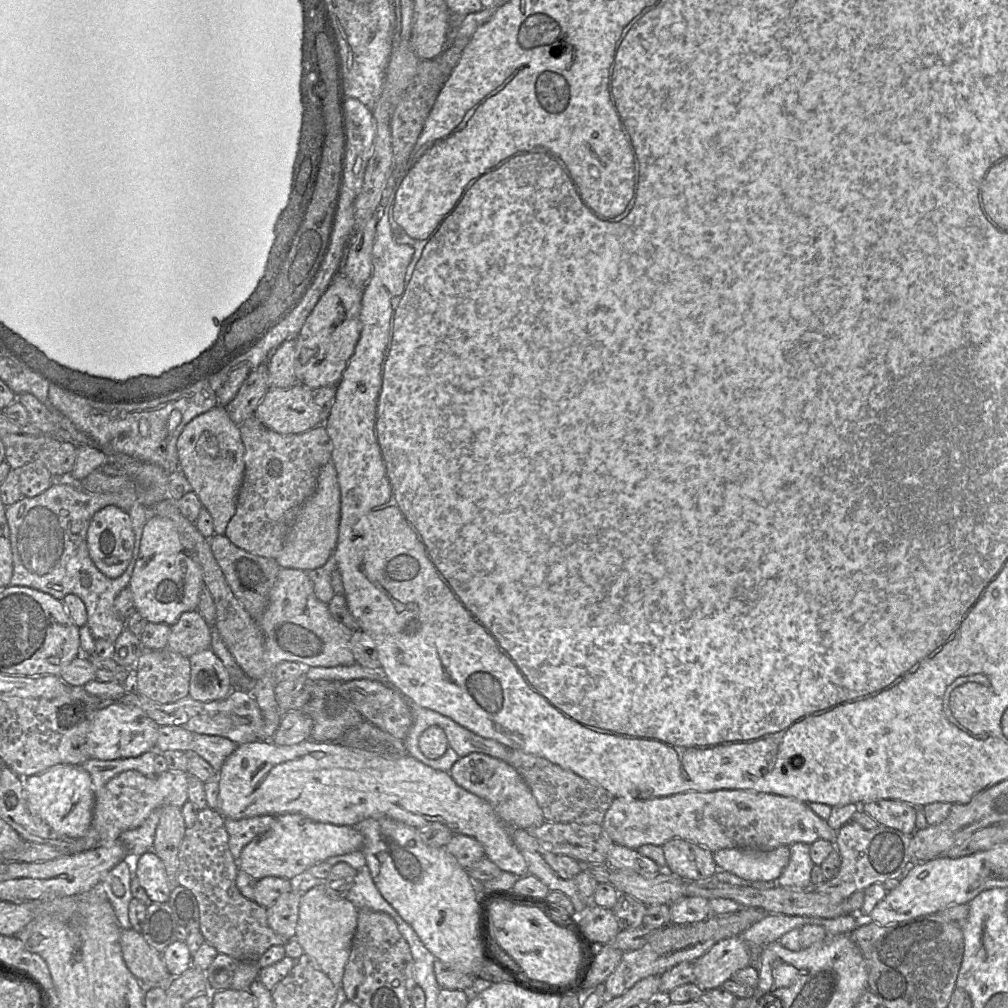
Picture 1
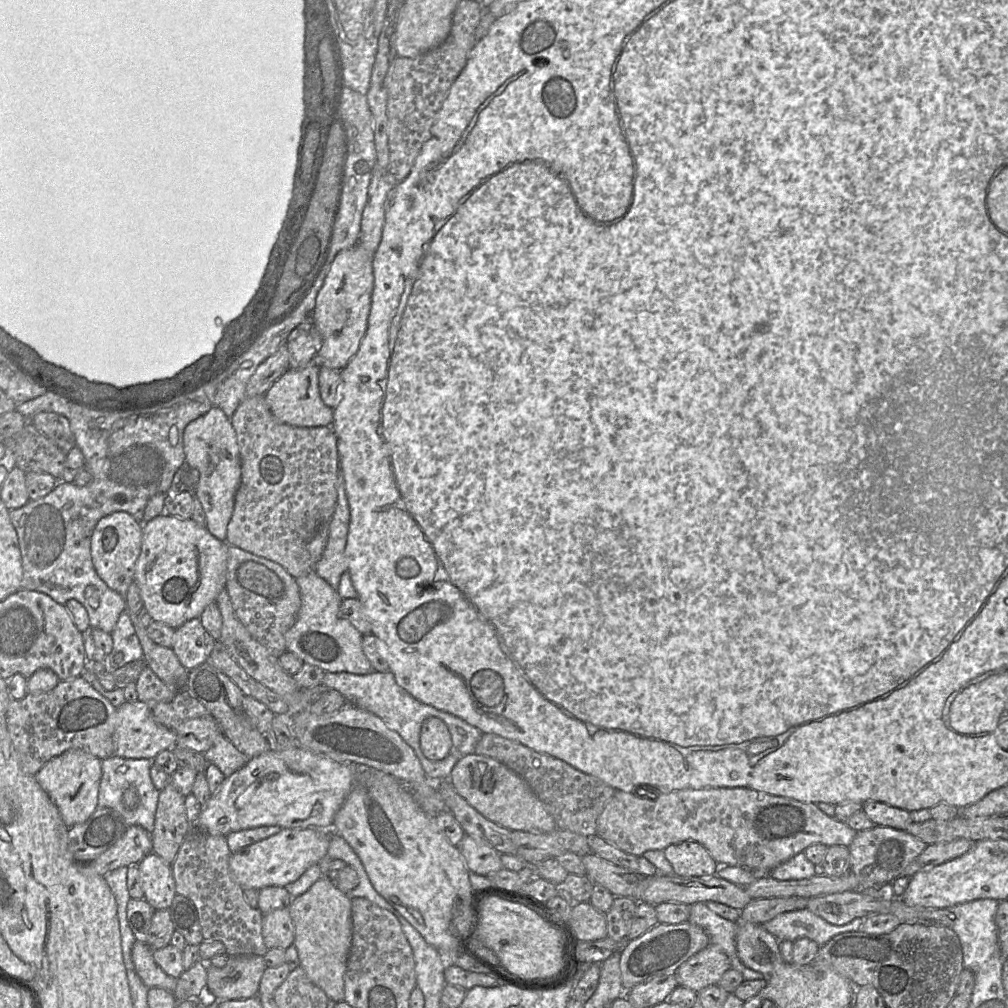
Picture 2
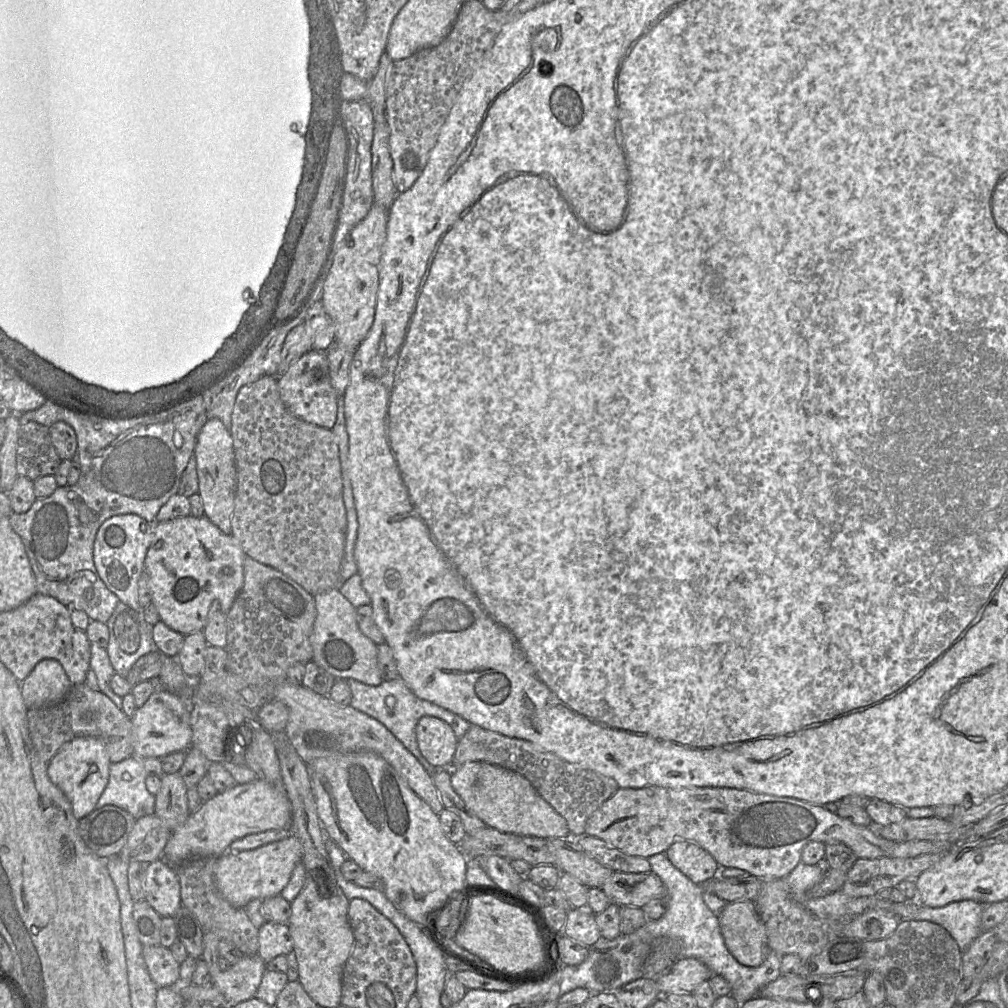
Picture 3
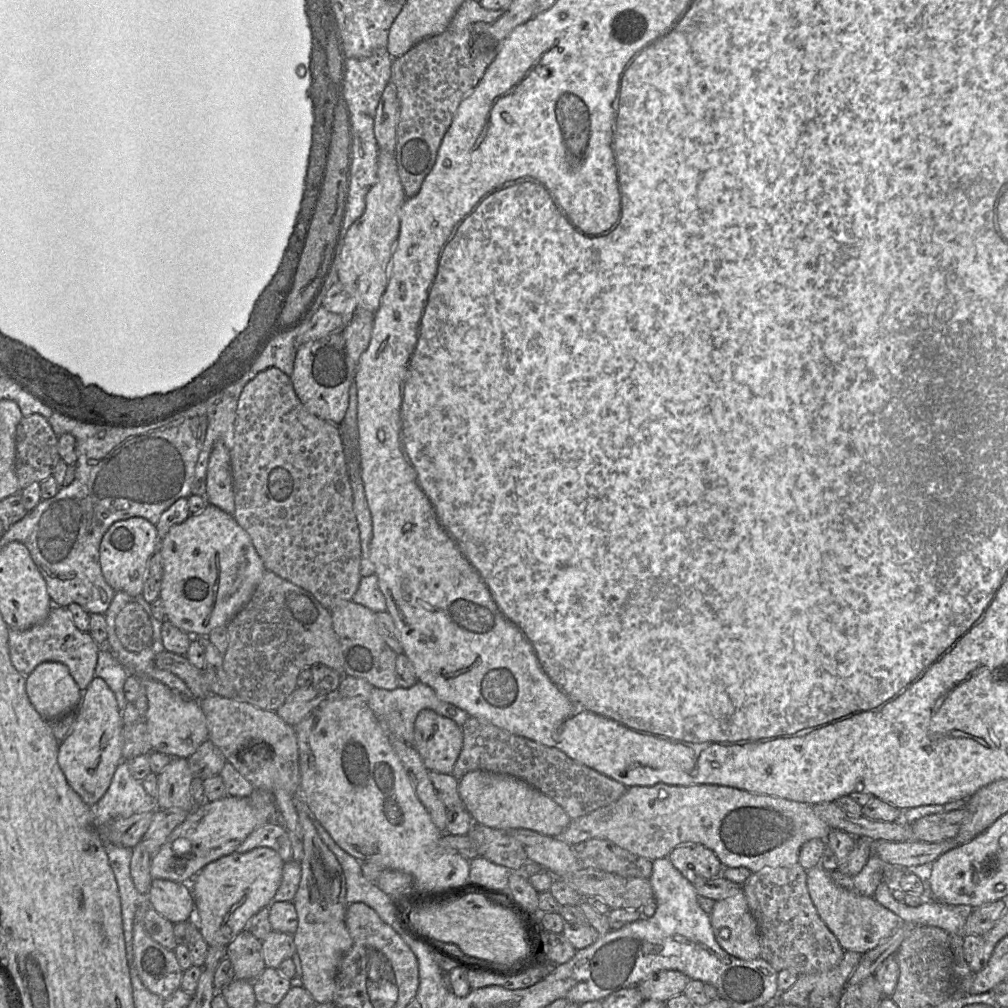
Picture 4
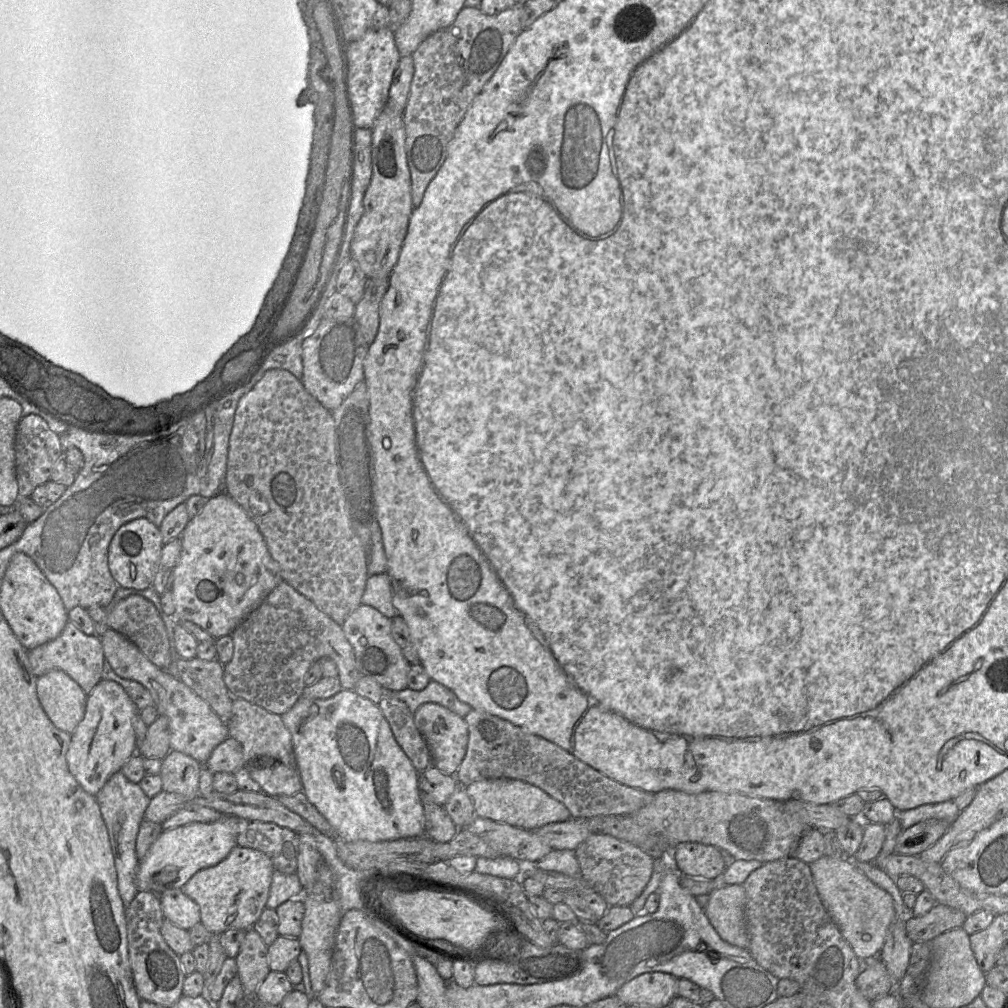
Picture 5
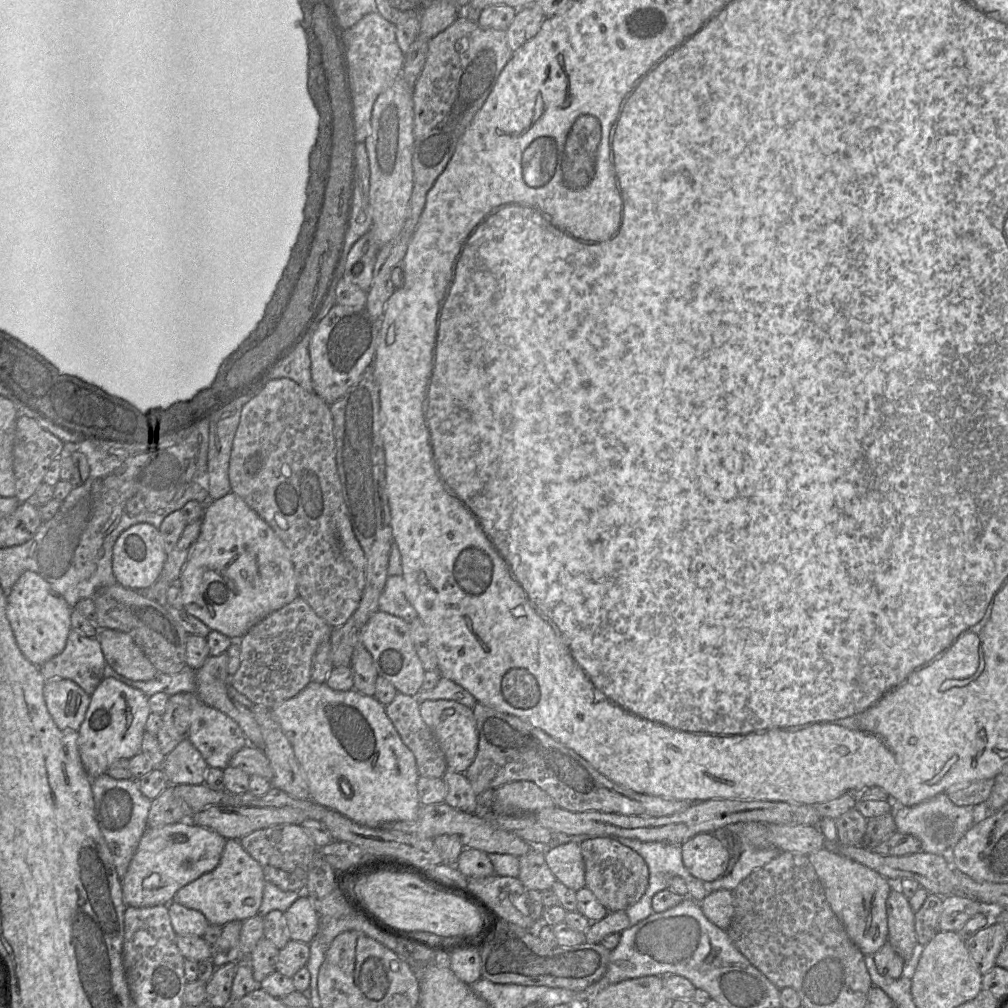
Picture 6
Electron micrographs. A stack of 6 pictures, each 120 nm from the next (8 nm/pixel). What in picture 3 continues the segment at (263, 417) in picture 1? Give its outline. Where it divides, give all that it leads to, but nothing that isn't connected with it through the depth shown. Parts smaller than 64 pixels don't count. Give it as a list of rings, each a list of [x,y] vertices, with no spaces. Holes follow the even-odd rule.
[[[311,349],[276,377],[280,397],[293,415],[320,427],[333,428],[337,418],[338,396],[331,383],[326,351]]]

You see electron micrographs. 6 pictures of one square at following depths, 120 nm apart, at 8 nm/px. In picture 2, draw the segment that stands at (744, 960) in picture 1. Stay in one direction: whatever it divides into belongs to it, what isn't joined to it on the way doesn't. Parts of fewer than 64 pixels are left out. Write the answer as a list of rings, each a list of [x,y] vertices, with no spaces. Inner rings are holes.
[[[709,945],[691,956],[675,971],[679,986],[697,993],[708,986],[718,985],[723,974],[731,969],[728,956],[716,945]]]

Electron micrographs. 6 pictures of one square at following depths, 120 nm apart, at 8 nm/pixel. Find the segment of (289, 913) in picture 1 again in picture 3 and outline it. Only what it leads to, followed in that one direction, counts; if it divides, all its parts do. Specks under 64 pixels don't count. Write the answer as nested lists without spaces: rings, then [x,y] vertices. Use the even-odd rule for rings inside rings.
[[[266,921],[258,931],[258,955],[266,962],[293,951],[293,938],[288,925]]]

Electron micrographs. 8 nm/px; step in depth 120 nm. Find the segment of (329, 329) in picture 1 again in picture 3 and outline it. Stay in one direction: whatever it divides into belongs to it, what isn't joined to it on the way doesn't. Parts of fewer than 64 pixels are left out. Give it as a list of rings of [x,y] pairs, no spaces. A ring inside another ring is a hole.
[[[374,204],[368,215],[346,236],[335,254],[321,301],[335,328],[334,344],[358,348],[374,321],[379,285],[379,264],[387,237],[388,208]]]

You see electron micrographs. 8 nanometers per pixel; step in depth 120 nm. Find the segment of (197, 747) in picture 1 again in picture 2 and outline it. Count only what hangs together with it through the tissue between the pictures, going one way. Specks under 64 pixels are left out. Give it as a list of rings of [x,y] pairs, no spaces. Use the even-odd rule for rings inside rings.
[[[223,734],[216,737],[213,745],[203,755],[209,764],[218,767],[225,777],[244,767],[249,760]]]

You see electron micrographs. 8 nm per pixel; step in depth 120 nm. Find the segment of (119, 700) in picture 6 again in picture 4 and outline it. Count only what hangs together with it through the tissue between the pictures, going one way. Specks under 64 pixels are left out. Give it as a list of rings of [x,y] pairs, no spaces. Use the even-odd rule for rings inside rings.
[[[94,677],[89,686],[83,691],[80,705],[75,711],[75,724],[71,733],[60,742],[58,764],[72,789],[88,805],[93,806],[107,791],[117,766],[122,758],[122,731],[124,721],[115,694],[100,677]]]

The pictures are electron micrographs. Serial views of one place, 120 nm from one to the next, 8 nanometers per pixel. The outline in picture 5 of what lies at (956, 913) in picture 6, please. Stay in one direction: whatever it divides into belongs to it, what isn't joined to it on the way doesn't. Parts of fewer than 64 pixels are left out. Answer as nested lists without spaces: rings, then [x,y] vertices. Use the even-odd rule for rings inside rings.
[[[935,904],[925,915],[910,917],[905,922],[906,932],[910,940],[915,942],[928,942],[938,935],[962,927],[967,916],[954,908]]]

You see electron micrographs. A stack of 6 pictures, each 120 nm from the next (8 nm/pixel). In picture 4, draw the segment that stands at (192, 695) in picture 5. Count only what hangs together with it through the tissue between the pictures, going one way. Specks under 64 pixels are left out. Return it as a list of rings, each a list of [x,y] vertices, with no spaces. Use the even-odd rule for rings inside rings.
[[[139,678],[145,689],[149,707],[145,718],[152,751],[172,758],[189,758],[198,747],[208,740],[206,717],[199,700],[186,699],[177,691],[152,678]]]

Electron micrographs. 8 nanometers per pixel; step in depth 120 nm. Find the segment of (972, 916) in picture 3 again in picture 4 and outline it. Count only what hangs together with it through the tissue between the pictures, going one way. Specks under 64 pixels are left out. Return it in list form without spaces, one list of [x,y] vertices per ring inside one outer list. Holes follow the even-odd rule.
[[[883,880],[876,888],[874,899],[895,913],[903,923],[909,925],[934,926],[949,935],[965,937],[965,923],[974,909],[966,905],[948,905],[936,900],[925,900],[916,907],[897,901],[891,892],[891,883]]]

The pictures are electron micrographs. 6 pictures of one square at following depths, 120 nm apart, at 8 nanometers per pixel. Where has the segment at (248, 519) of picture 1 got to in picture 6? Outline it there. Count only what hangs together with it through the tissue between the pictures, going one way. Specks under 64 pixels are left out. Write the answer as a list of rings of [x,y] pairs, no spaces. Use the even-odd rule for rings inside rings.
[[[291,379],[268,380],[242,409],[230,457],[229,482],[231,492],[254,510],[287,547],[299,596],[332,628],[344,625],[362,598],[366,558],[352,530],[342,495],[330,405]]]

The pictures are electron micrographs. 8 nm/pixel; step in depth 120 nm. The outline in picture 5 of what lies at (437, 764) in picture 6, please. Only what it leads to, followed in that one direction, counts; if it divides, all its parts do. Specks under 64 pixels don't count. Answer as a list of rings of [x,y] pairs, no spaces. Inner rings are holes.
[[[383,697],[378,707],[415,770],[421,773],[429,768],[432,765],[429,748],[417,730],[408,706],[395,697]]]

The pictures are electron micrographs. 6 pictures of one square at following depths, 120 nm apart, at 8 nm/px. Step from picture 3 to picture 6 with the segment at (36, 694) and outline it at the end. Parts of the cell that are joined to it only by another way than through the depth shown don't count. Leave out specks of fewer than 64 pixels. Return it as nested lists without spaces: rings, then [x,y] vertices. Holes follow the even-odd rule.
[[[70,679],[47,681],[44,700],[52,719],[61,730],[78,731],[91,703],[91,696]]]

